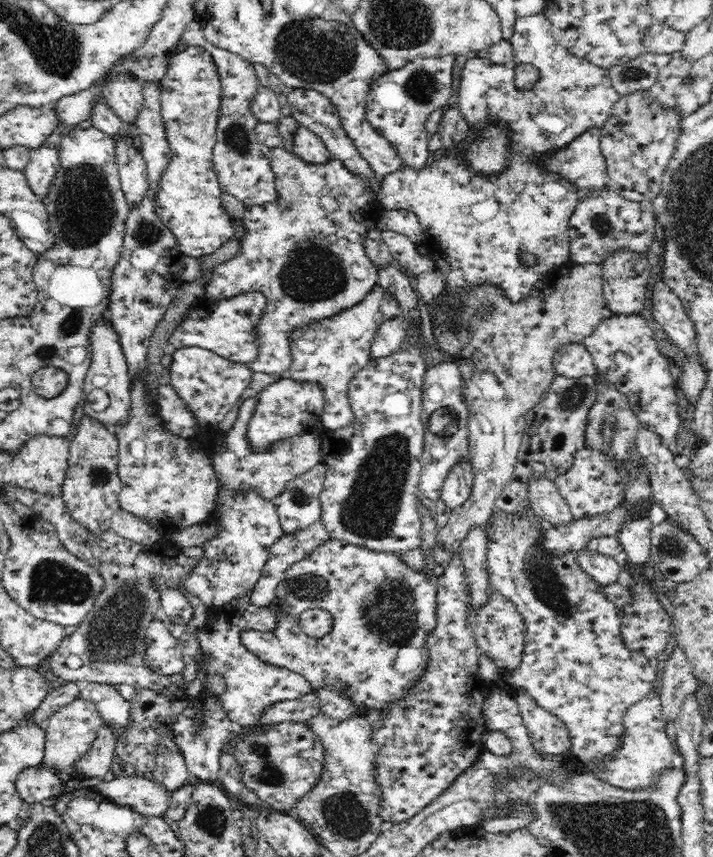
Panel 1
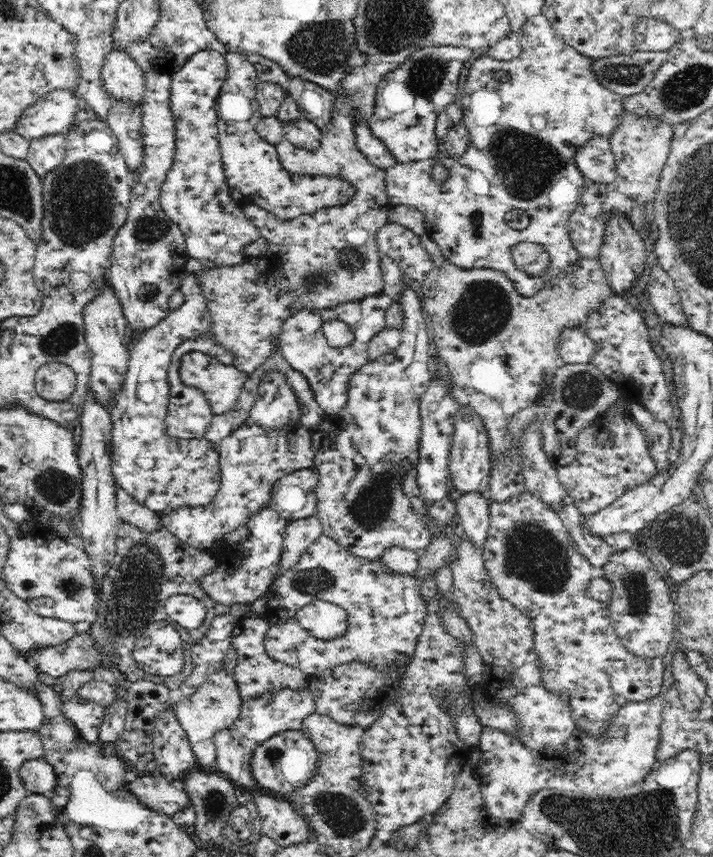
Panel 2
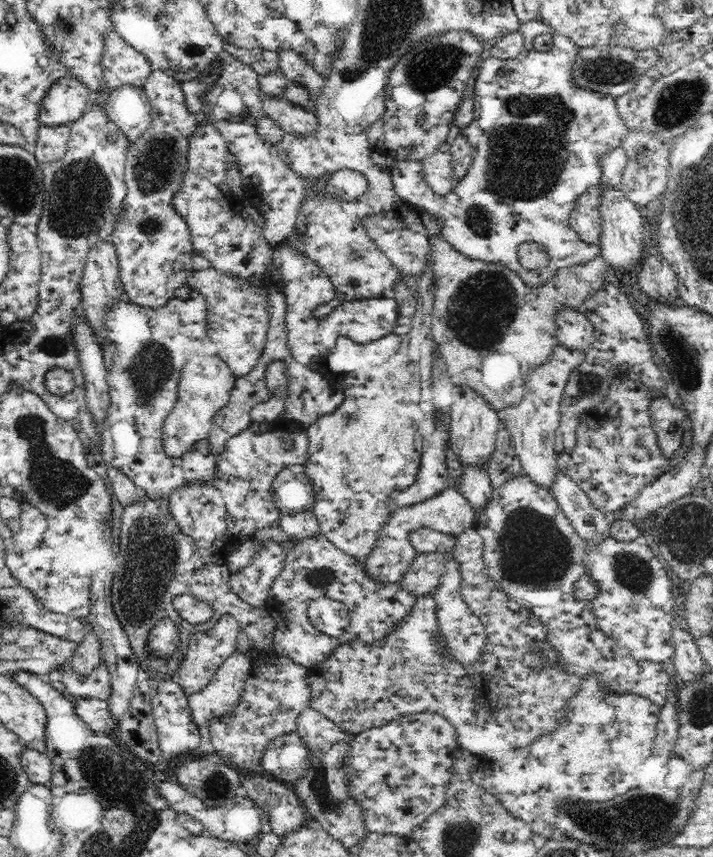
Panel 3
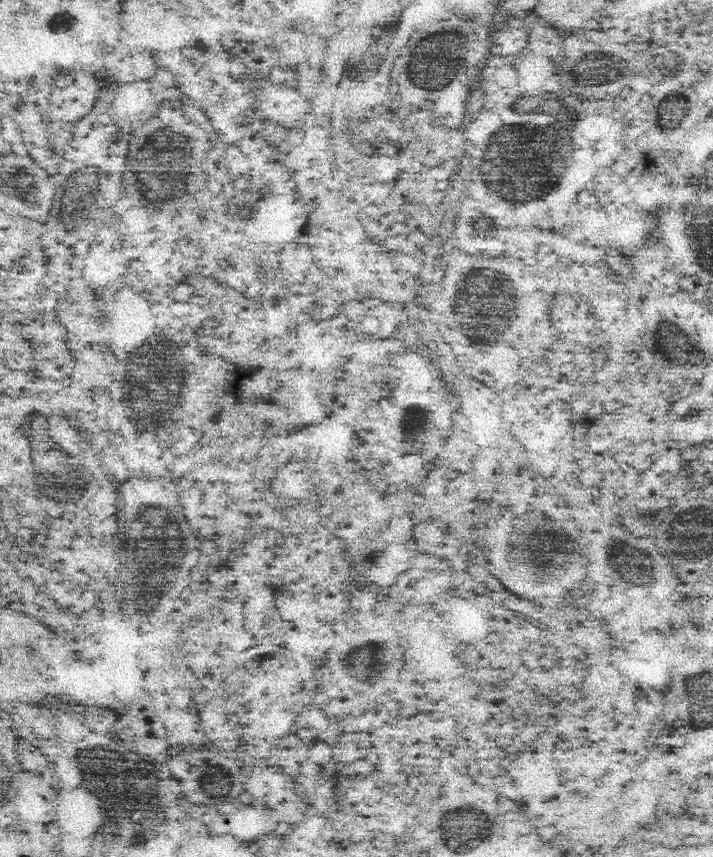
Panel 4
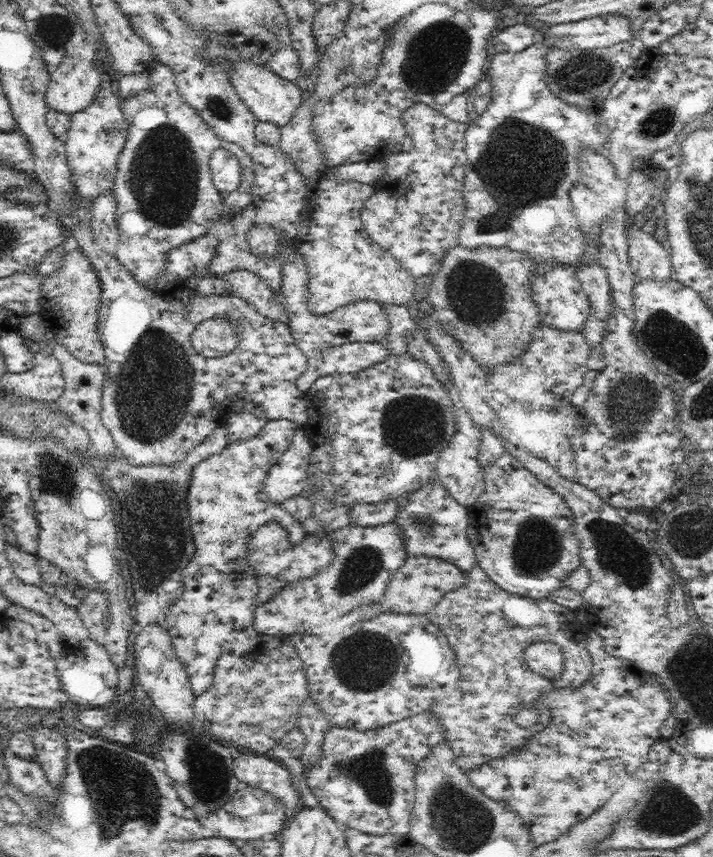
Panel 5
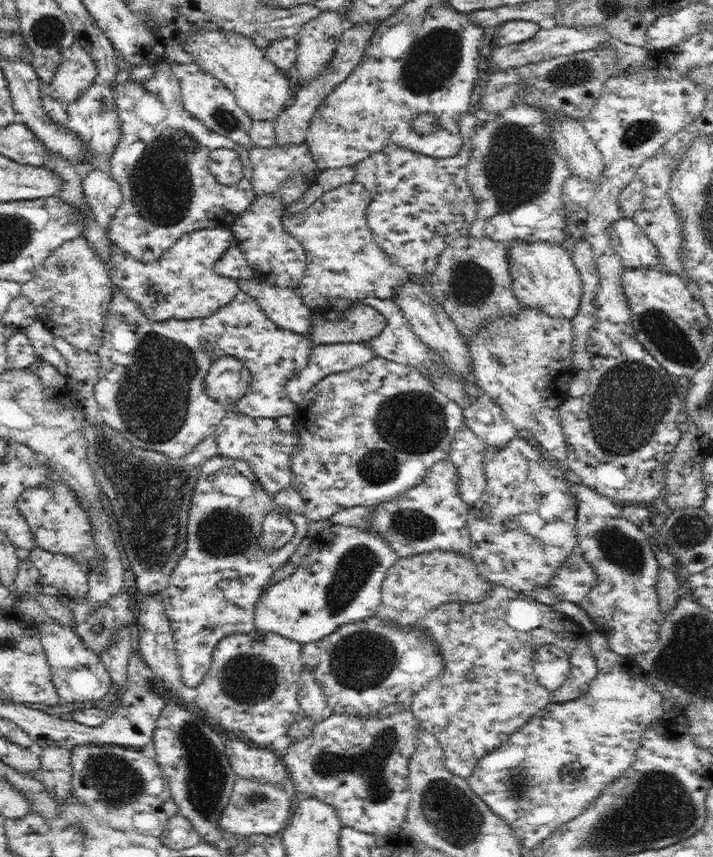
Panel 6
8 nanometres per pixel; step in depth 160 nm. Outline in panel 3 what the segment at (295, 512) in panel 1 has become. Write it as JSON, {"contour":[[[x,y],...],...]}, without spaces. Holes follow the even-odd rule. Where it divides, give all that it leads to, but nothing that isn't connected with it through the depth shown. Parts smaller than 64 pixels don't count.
{"contour":[[[302,463],[289,465],[272,481],[272,499],[281,514],[310,511],[315,502],[312,483]]]}

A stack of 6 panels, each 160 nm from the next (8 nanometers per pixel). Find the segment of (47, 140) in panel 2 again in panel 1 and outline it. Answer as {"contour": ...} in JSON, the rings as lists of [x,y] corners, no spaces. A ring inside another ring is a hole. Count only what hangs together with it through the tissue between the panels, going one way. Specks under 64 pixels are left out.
{"contour":[[[42,145],[30,149],[24,171],[36,195],[43,198],[47,194],[60,163],[59,150],[54,146]]]}

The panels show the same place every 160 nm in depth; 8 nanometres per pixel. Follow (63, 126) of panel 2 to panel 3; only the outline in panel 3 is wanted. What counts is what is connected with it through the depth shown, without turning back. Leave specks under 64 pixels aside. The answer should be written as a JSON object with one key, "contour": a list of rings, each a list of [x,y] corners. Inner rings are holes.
{"contour":[[[69,71],[57,78],[44,95],[39,119],[42,124],[50,126],[69,124],[80,118],[96,99],[98,97],[91,88],[79,76]]]}

